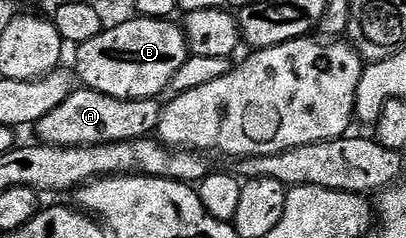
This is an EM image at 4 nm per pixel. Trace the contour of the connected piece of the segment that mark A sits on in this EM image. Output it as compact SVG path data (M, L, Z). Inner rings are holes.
M86 89L72 90L71 96L53 113L49 113L37 124L40 144L48 147L92 147L102 143L128 143L134 139L154 136L159 130L159 119L163 107L158 98L118 99L105 93Z

